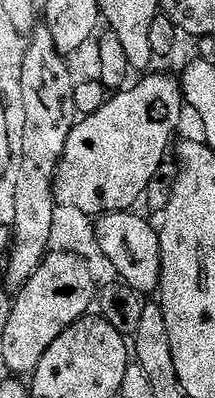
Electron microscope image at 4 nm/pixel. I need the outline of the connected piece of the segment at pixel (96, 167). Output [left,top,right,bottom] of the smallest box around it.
[55,73,185,217]

